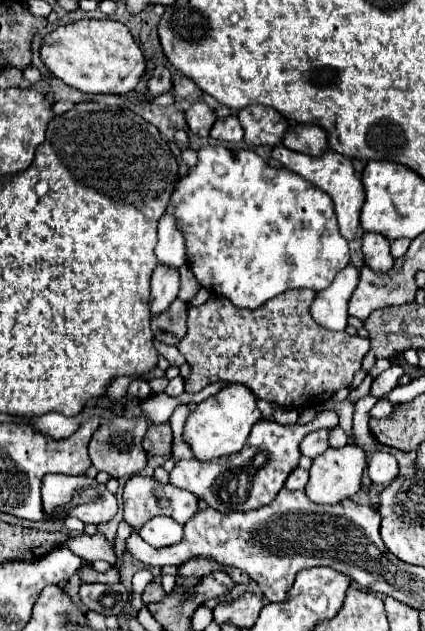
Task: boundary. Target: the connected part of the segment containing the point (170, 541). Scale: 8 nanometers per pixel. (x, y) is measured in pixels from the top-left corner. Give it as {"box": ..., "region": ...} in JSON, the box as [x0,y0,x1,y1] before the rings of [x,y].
{"box":[138,515,184,547],"region":[[[158,515],[152,517],[140,531],[138,535],[152,547],[170,547],[182,541],[184,535],[184,525],[176,523],[168,515]]]}

